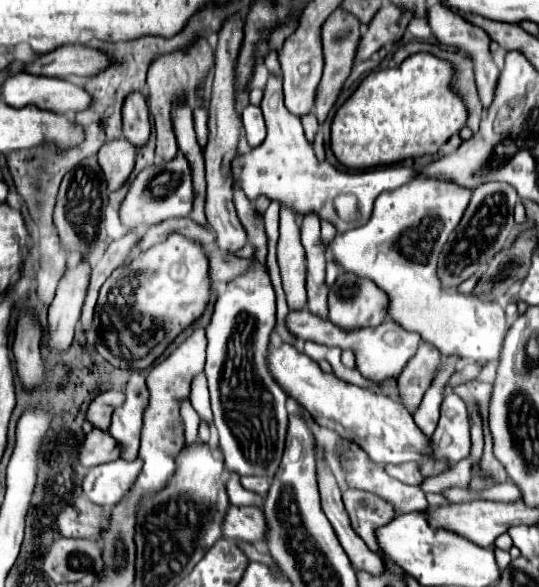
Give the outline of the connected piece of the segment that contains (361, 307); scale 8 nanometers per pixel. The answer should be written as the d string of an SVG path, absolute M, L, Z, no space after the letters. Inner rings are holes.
M339 275L329 291L327 319L343 331L359 331L379 325L385 317L383 307L387 307L387 295L373 283L367 283L367 279L351 279L351 275Z

